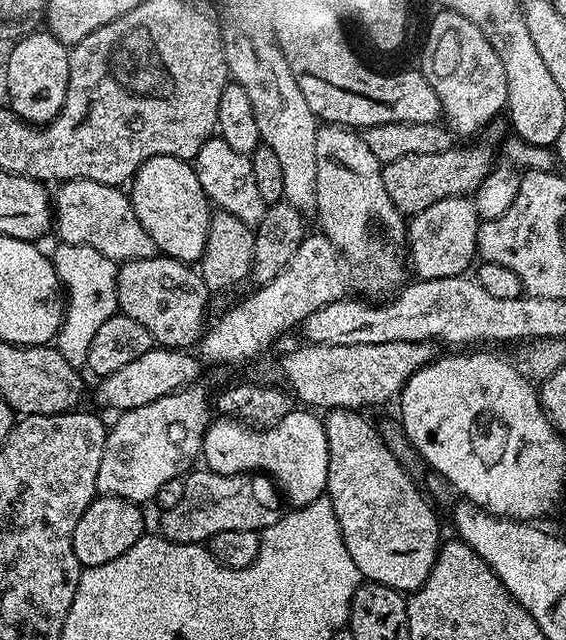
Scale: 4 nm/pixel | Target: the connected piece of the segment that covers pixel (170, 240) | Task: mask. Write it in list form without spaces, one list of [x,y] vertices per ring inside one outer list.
[[[152,158],[129,180],[130,204],[155,248],[167,259],[194,265],[201,260],[212,218],[212,204],[198,181],[198,174],[185,159]]]

